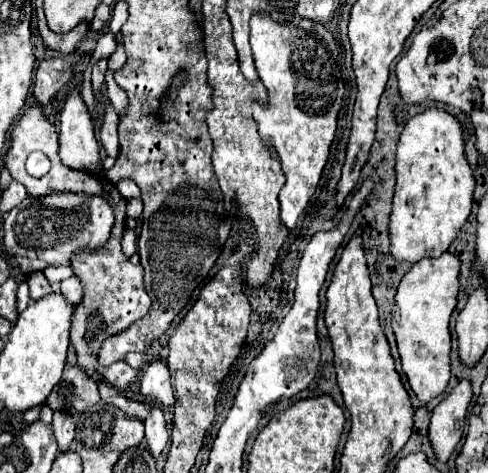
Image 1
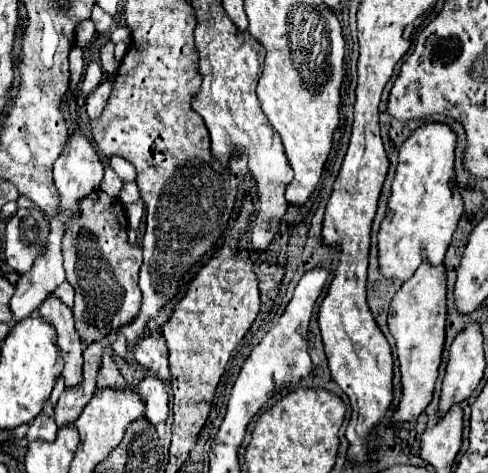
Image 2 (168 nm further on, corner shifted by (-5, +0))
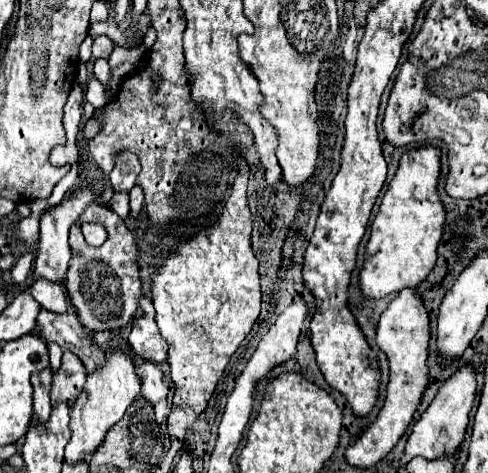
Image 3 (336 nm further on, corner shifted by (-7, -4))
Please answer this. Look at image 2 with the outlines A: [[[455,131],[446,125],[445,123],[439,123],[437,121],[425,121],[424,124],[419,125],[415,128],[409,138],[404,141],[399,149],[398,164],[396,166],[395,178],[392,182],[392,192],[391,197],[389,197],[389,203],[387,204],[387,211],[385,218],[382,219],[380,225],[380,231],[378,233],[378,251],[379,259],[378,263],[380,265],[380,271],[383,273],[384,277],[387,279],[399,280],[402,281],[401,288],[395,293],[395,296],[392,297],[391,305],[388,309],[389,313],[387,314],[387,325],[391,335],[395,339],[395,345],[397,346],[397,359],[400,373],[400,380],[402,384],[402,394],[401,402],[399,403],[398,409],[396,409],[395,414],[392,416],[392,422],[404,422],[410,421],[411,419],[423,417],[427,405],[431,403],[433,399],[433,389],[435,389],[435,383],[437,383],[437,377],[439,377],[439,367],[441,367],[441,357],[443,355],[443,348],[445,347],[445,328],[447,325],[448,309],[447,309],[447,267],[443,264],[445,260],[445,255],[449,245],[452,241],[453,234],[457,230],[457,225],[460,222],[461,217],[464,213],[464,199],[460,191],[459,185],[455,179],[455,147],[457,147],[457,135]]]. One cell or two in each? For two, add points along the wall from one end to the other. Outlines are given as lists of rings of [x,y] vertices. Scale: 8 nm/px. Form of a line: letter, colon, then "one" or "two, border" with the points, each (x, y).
A: two, border (442, 264), (433, 265), (424, 259), (412, 275), (403, 282)

